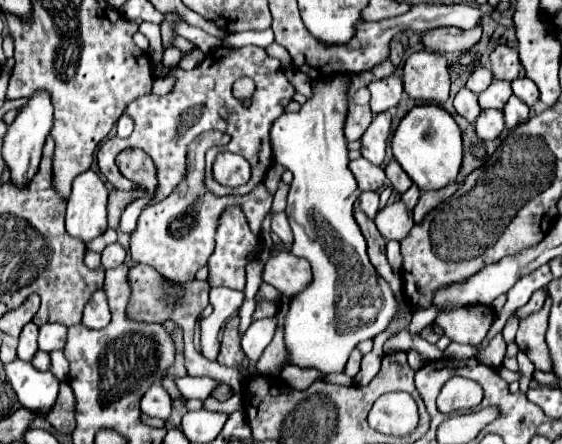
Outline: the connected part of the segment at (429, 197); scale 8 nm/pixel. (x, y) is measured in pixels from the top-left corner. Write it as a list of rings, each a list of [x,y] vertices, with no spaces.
[[[449,184],[447,188],[441,188],[441,190],[437,190],[437,192],[421,192],[419,202],[417,202],[417,206],[413,208],[413,220],[415,220],[415,224],[421,224],[421,220],[423,220],[435,206],[439,206],[441,202],[445,202],[455,190],[457,190],[457,184]]]

